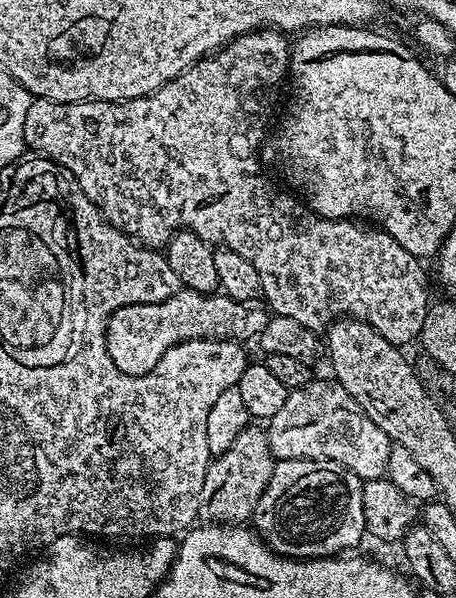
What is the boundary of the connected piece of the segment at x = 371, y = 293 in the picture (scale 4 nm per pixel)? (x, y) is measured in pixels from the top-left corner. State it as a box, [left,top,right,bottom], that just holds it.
[23,28,431,348]

